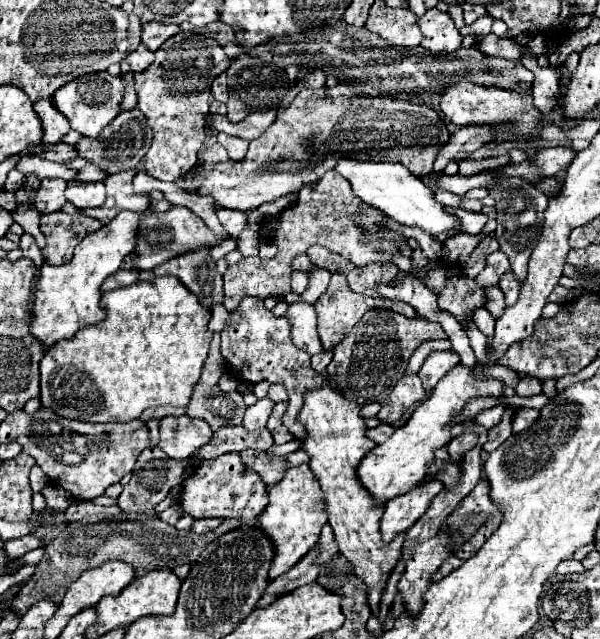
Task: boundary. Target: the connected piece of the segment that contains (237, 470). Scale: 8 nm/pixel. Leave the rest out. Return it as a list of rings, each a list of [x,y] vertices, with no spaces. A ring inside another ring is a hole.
[[[225,453],[213,461],[203,461],[191,477],[183,481],[181,507],[185,513],[191,513],[195,519],[203,517],[239,517],[253,519],[267,505],[265,483],[261,477],[243,465],[237,453]]]

